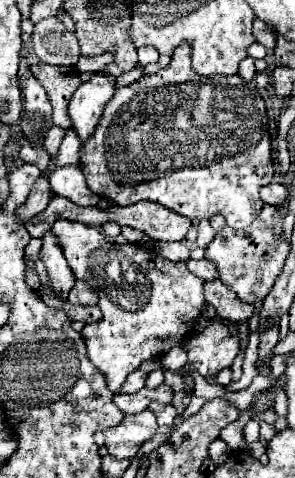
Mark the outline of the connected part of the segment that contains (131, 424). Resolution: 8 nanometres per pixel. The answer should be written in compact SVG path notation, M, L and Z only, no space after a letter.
M142 411L138 415L126 415L120 425L104 429L106 449L116 459L132 459L140 445L154 437L158 423L152 411Z

